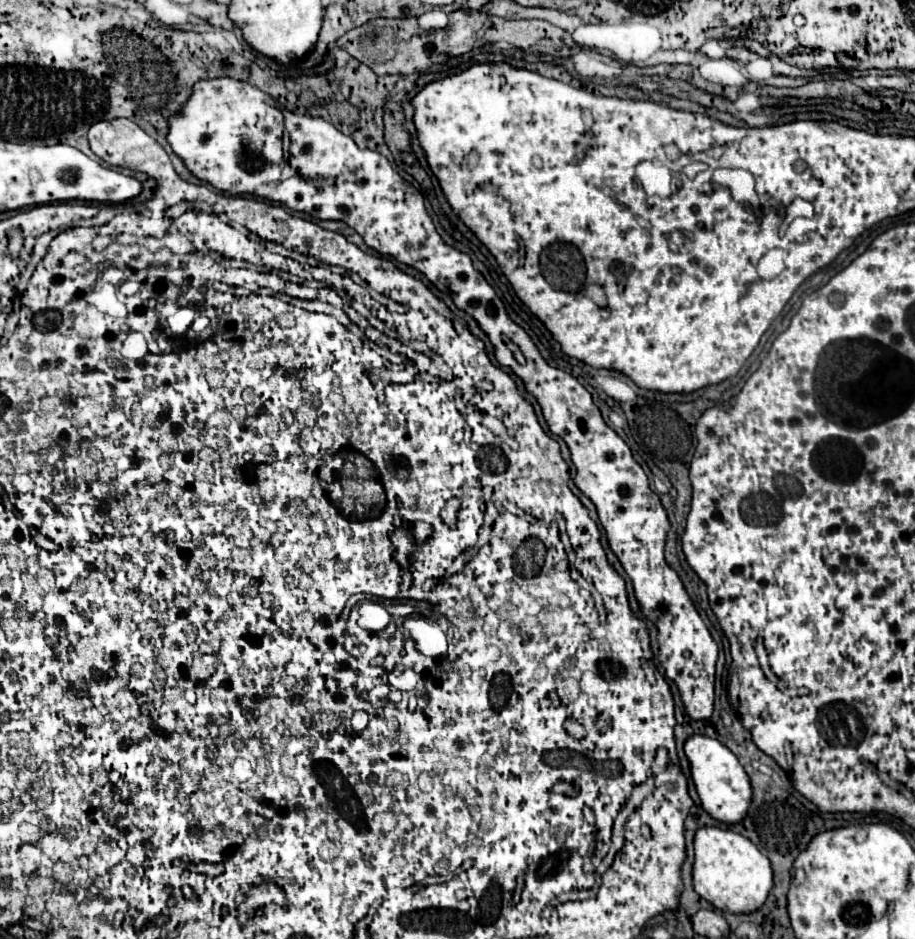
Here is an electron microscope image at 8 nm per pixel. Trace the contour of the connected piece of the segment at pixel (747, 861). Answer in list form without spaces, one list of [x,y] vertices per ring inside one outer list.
[[[701,827],[693,837],[693,889],[715,909],[731,913],[751,913],[759,909],[773,889],[769,859],[743,835],[731,829]]]

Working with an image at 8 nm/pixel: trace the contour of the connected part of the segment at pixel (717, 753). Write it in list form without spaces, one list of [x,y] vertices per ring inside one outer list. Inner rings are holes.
[[[691,735],[683,749],[691,765],[691,779],[701,799],[701,807],[721,823],[739,823],[751,803],[751,783],[737,757],[717,739],[705,735]]]

